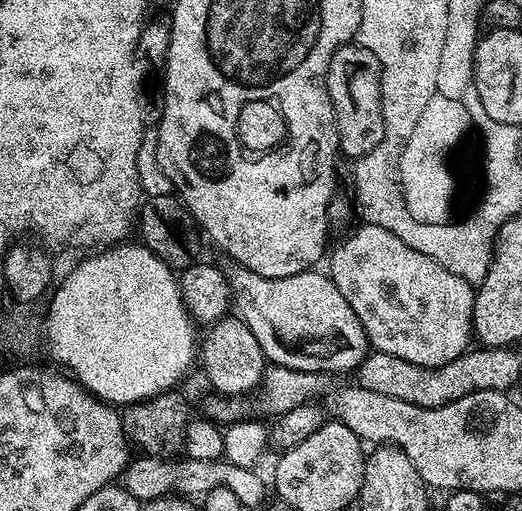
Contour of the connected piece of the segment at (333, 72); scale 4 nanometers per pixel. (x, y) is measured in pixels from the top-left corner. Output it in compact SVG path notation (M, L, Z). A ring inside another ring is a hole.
M357 45L338 48L328 67L328 97L334 106L338 126L338 150L350 161L357 161L372 153L384 141L384 109L382 108L382 70L380 61Z

